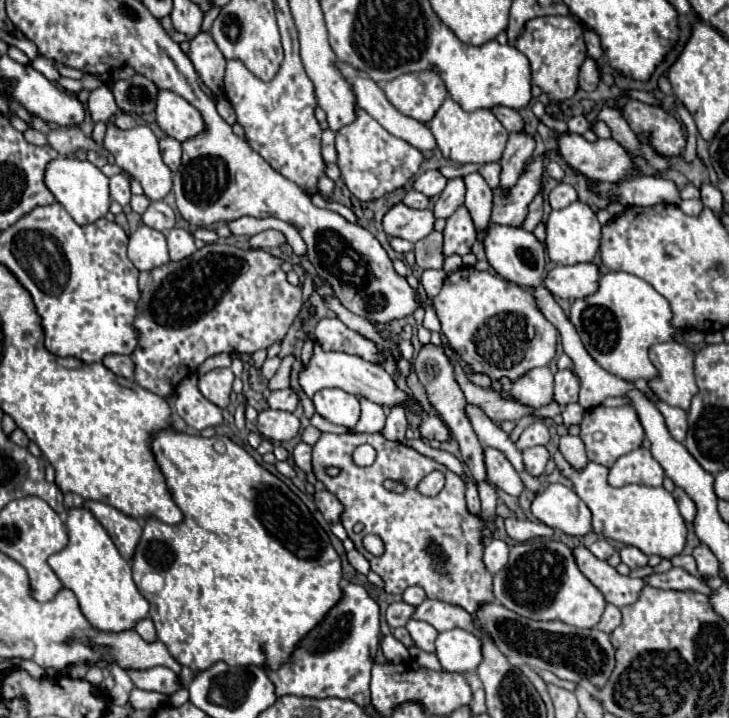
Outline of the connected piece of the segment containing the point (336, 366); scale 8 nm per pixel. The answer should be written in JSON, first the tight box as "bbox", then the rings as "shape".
{"bbox":[298,341,408,407],"shape":[[[314,341],[310,361],[298,373],[298,381],[300,381],[302,391],[310,399],[316,391],[322,391],[326,387],[338,387],[346,393],[354,393],[354,395],[366,397],[366,399],[370,399],[378,405],[388,405],[388,407],[392,407],[394,403],[406,403],[408,401],[408,397],[394,385],[392,377],[378,363],[368,363],[366,359],[360,359],[358,355],[344,355],[344,353],[336,353],[336,351],[324,351],[320,347],[320,343],[316,343],[316,341]]]}

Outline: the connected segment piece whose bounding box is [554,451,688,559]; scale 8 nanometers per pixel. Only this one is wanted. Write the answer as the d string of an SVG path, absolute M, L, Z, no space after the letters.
M560 451L554 453L554 461L558 469L572 479L574 491L592 511L592 531L596 535L604 535L606 539L614 539L624 545L634 545L644 555L658 555L660 559L672 559L682 553L688 529L674 497L664 487L646 487L646 485L610 487L606 481L608 467L604 465L588 463L586 469L578 473L564 461Z

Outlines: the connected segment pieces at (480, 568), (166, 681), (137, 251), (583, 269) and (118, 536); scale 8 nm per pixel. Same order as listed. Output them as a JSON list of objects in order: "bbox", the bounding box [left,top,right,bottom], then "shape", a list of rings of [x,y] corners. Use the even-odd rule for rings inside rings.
[{"bbox":[312,431,496,615],"shape":[[[352,431],[344,433],[344,435],[322,433],[318,443],[314,445],[314,451],[312,451],[312,471],[314,471],[316,479],[324,483],[326,491],[330,491],[342,503],[342,507],[344,507],[344,511],[340,515],[342,525],[344,525],[348,537],[352,539],[354,547],[368,559],[370,569],[382,577],[386,593],[402,595],[408,587],[418,585],[426,591],[428,599],[440,599],[448,605],[462,607],[470,615],[474,615],[484,603],[496,603],[496,597],[492,595],[492,575],[488,575],[488,569],[484,567],[484,561],[482,561],[484,547],[486,547],[484,539],[488,539],[492,535],[494,525],[484,523],[484,519],[480,519],[480,515],[472,515],[468,511],[466,499],[464,499],[464,481],[456,473],[452,473],[444,465],[420,455],[418,451],[414,451],[408,445],[386,439],[382,433],[368,435],[368,433],[352,433]],[[362,443],[370,443],[378,451],[376,461],[370,467],[356,467],[354,461],[352,461],[352,451]],[[328,465],[340,467],[340,475],[334,477],[334,479],[328,477],[324,473],[324,469]],[[432,471],[442,471],[444,477],[446,477],[446,485],[438,495],[424,497],[416,491],[416,485],[420,483],[422,477],[426,477]],[[386,479],[404,481],[408,485],[408,491],[400,495],[400,493],[392,493],[388,489],[384,489],[382,483]],[[368,533],[374,533],[374,535],[382,537],[382,541],[386,545],[386,553],[382,557],[374,557],[364,549],[362,539]]]},{"bbox":[128,667,180,695],"shape":[[[152,667],[152,669],[144,669],[144,671],[128,671],[132,683],[138,689],[146,689],[146,691],[160,691],[166,695],[172,695],[174,691],[180,689],[178,685],[178,675],[174,671],[170,671],[168,667]]]},{"bbox":[128,225,168,271],"shape":[[[140,225],[132,235],[128,243],[128,257],[140,271],[150,271],[158,265],[168,263],[168,249],[166,249],[166,237],[164,233]]]},{"bbox":[544,263,600,299],"shape":[[[576,263],[576,265],[556,265],[544,279],[544,285],[562,299],[584,299],[584,295],[592,295],[592,291],[596,291],[600,281],[600,271],[596,263]]]},{"bbox":[82,501,142,561],"shape":[[[84,501],[82,505],[84,509],[90,509],[92,515],[102,523],[102,527],[106,527],[108,535],[112,537],[116,549],[120,551],[120,555],[130,561],[136,549],[136,543],[142,535],[142,527],[134,517],[124,515],[122,511],[114,509],[112,505],[106,505],[102,501]]]}]

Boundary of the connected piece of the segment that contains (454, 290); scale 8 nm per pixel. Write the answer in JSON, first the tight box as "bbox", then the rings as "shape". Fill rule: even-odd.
{"bbox":[434,267,558,401],"shape":[[[460,267],[444,279],[442,291],[434,297],[434,307],[442,323],[442,333],[448,337],[456,355],[472,371],[488,375],[492,379],[490,389],[508,401],[514,401],[514,397],[500,387],[500,379],[508,377],[516,381],[530,369],[548,365],[556,353],[558,333],[554,325],[536,309],[526,289],[500,275]]]}

